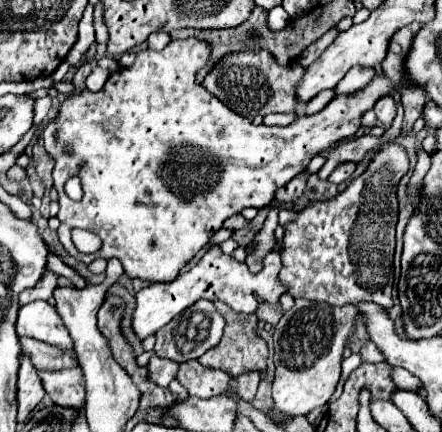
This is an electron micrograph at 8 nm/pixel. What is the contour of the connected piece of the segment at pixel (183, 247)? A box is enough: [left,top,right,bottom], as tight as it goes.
[43,39,397,283]

